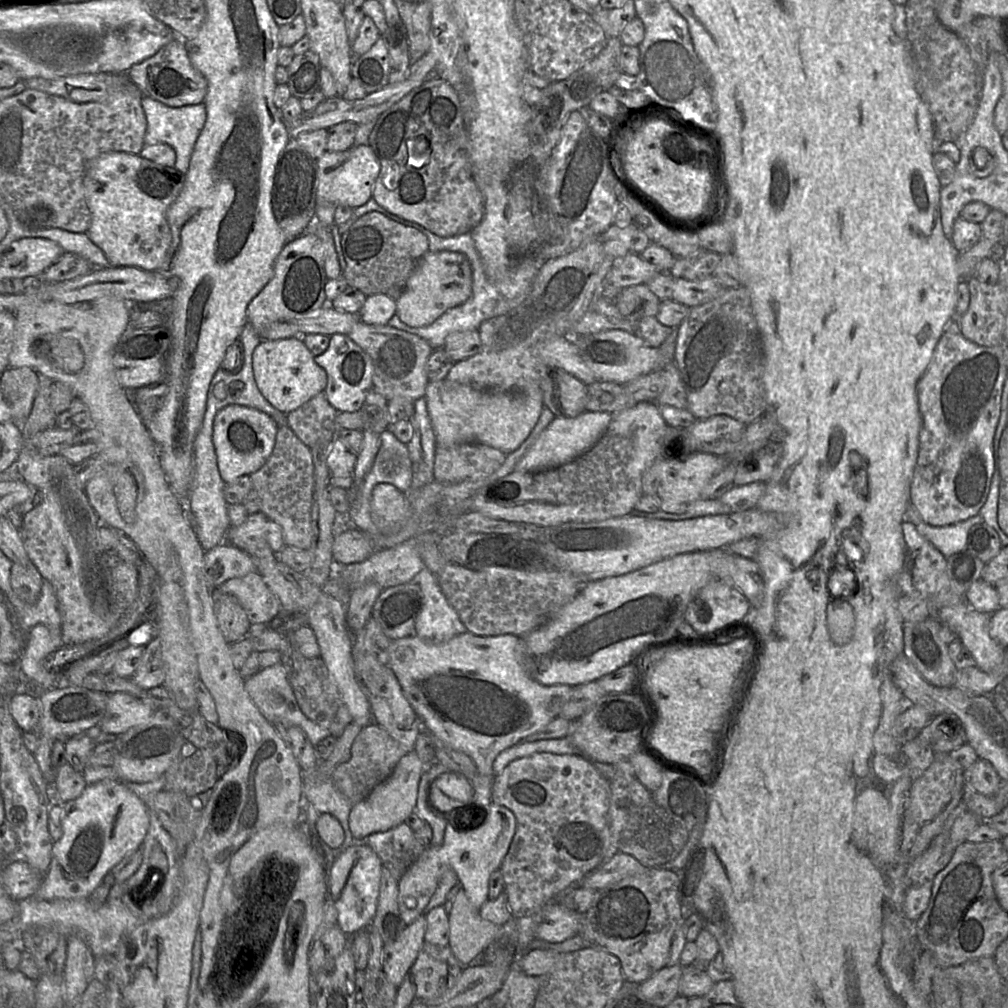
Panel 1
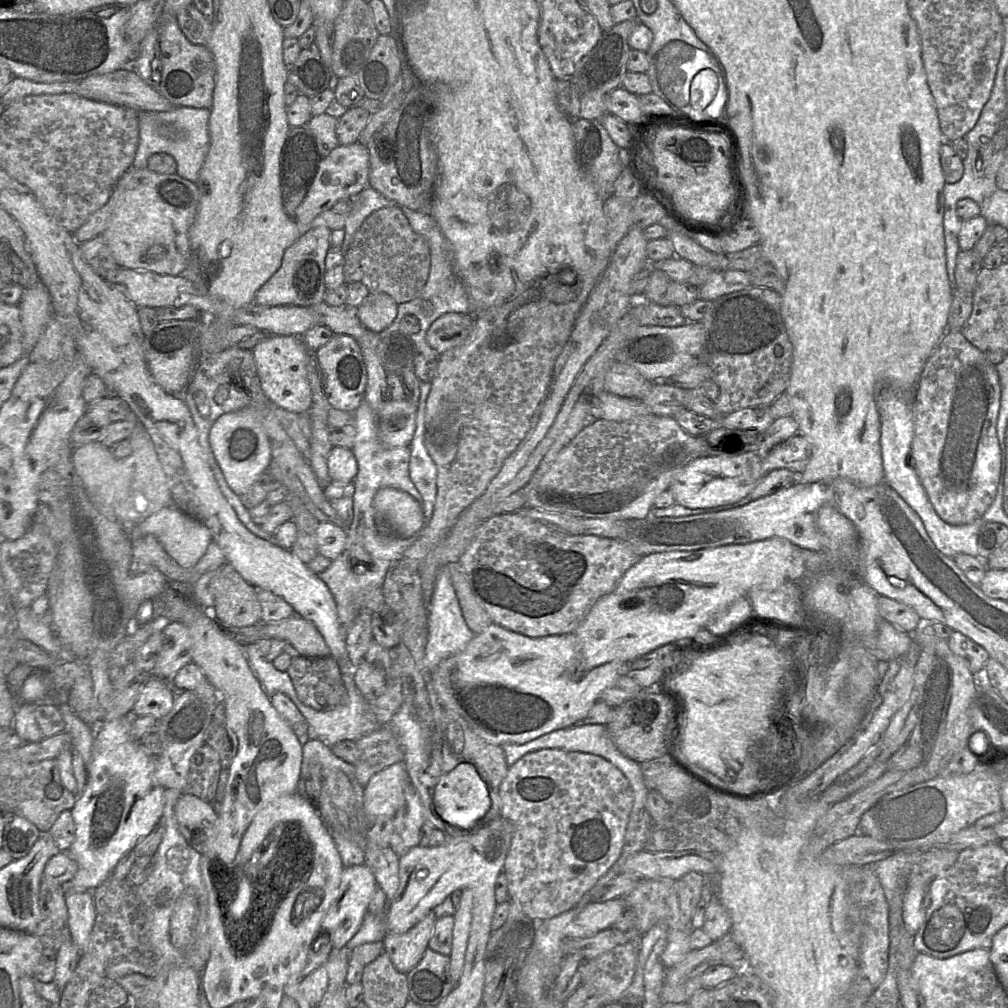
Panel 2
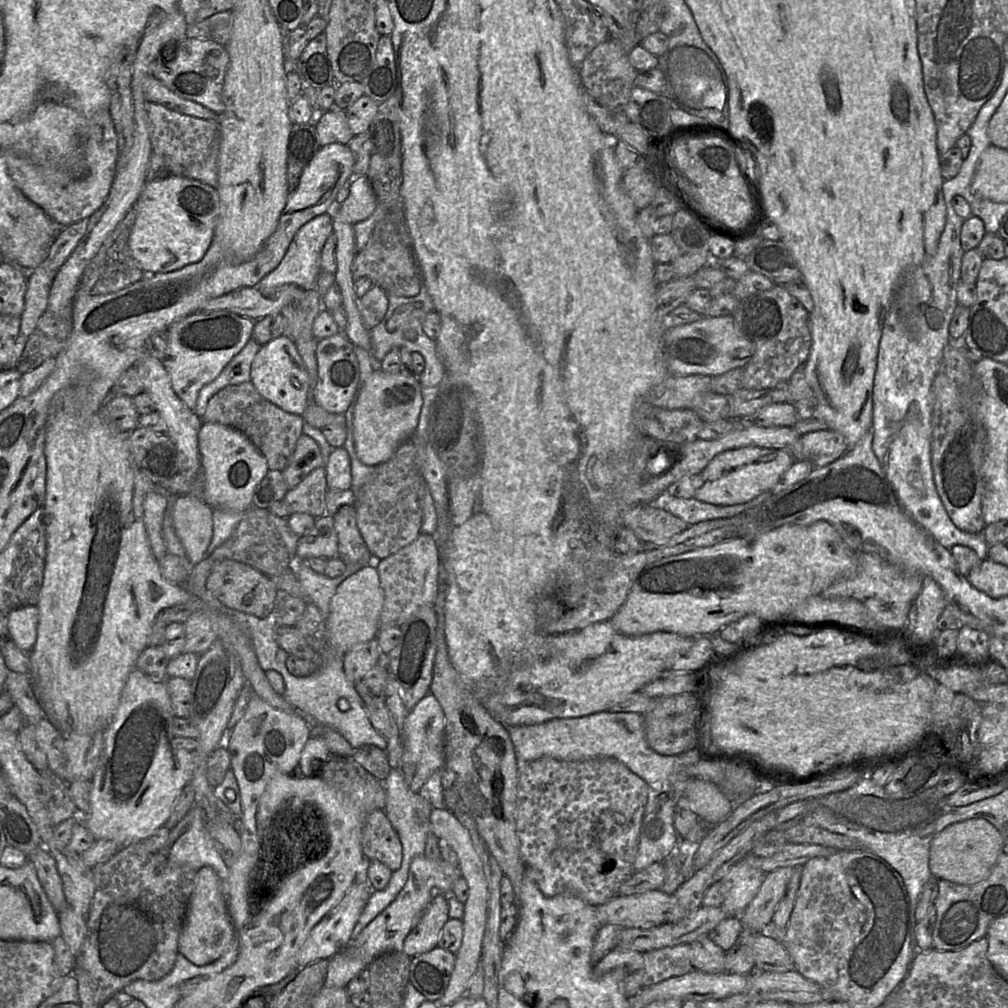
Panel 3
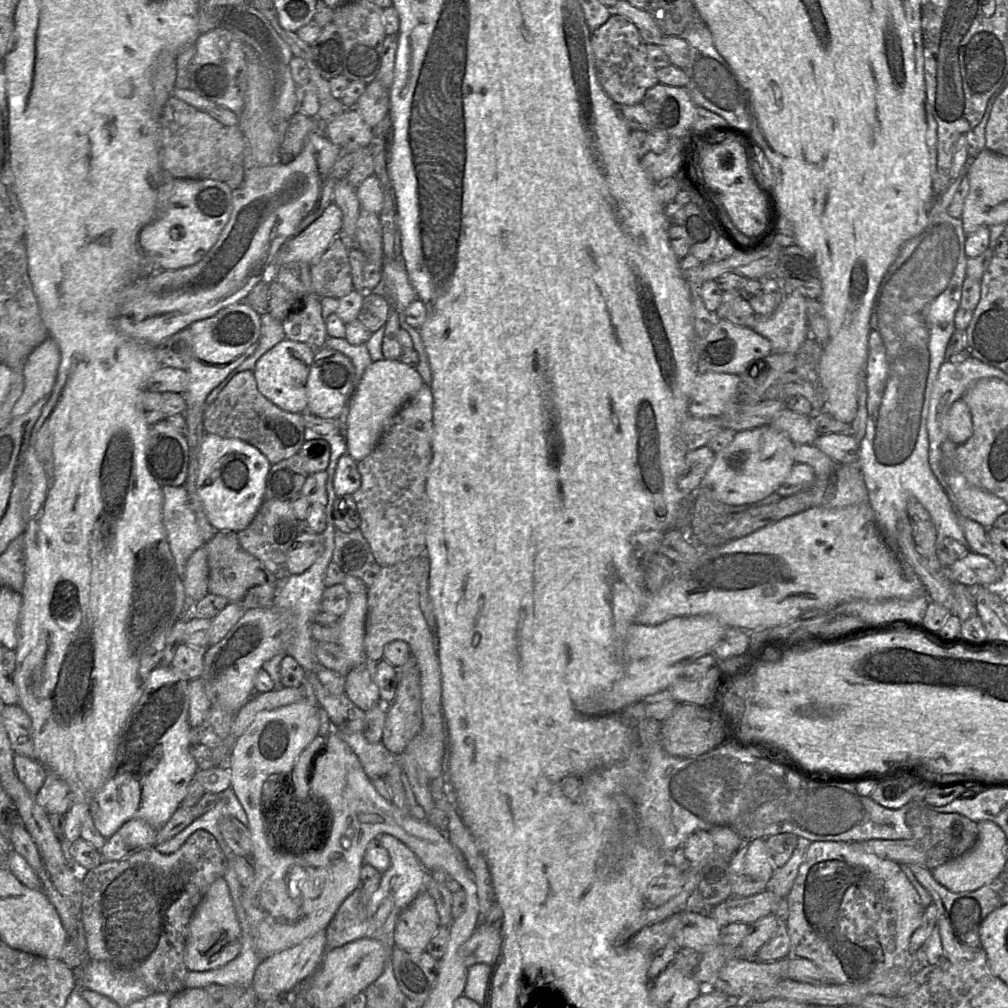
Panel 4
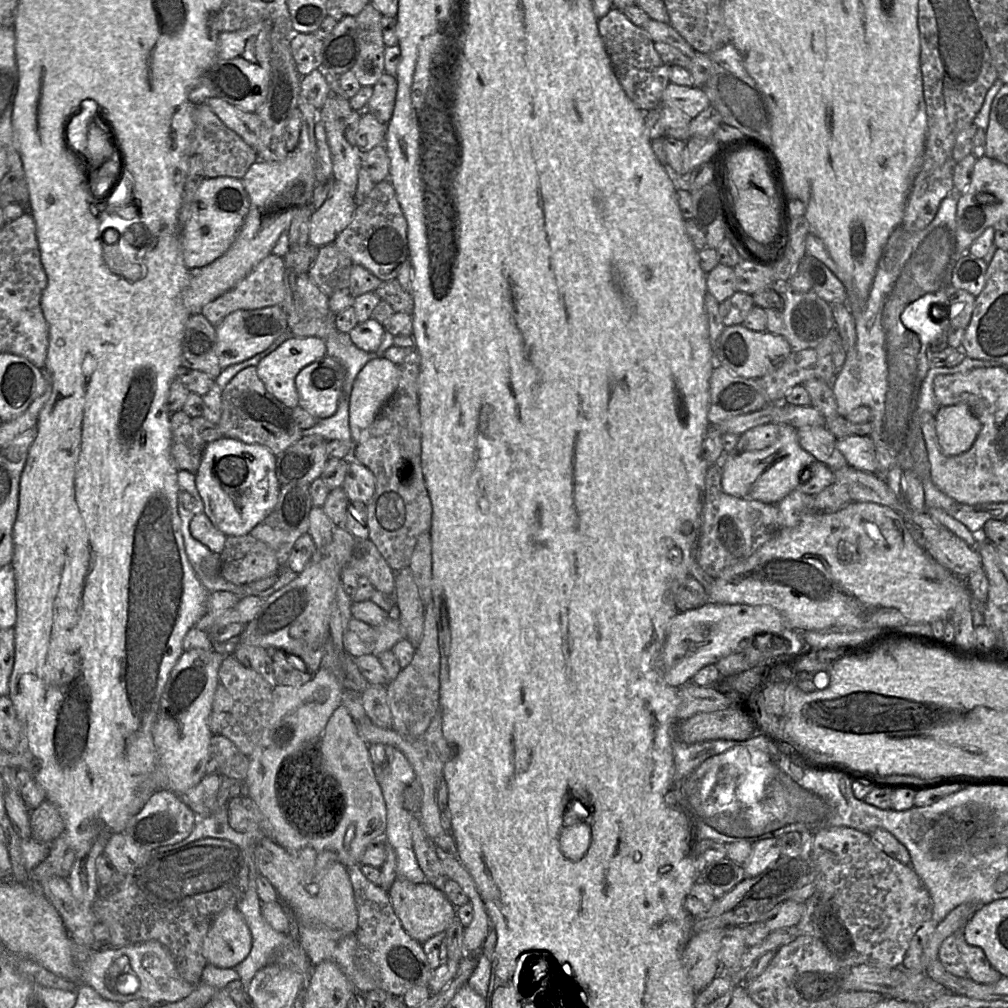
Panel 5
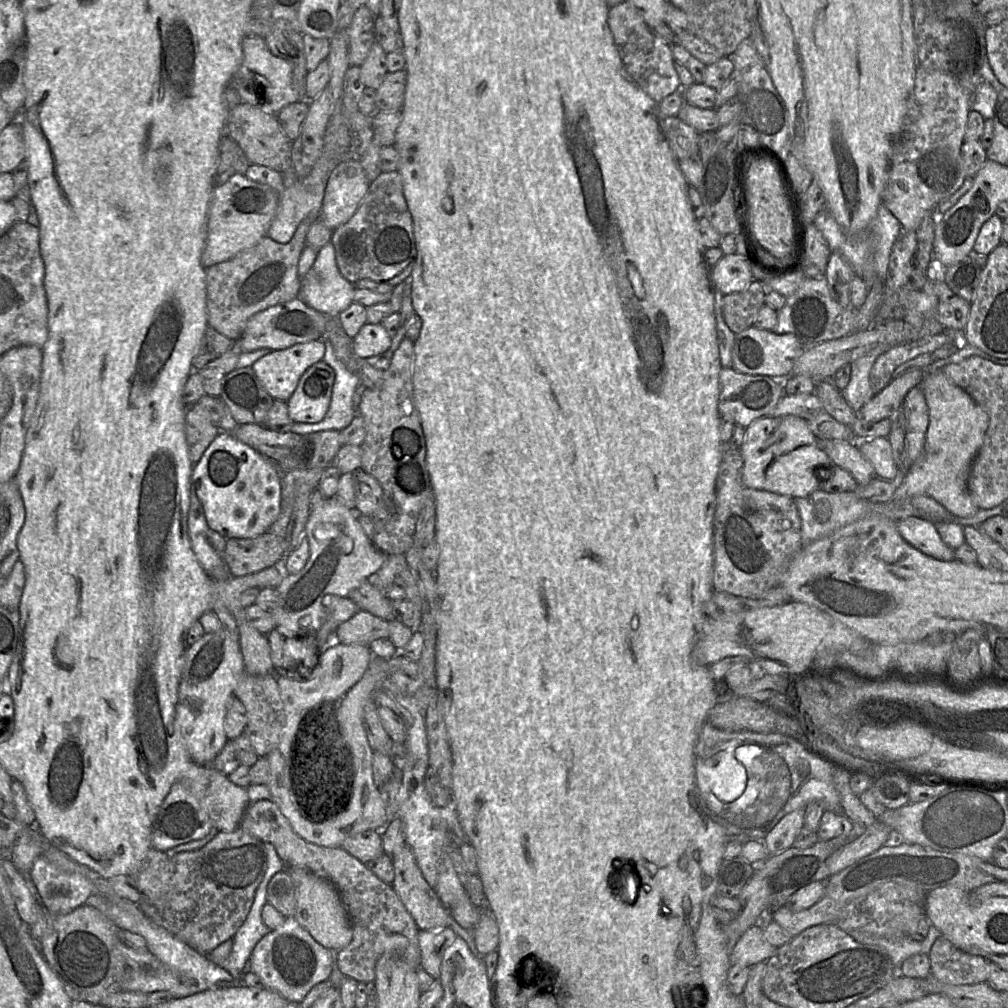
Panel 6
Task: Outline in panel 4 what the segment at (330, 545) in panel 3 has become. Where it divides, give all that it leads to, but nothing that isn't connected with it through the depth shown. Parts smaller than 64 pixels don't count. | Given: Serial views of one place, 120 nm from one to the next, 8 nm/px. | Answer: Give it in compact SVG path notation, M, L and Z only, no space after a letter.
M309 530L298 535L287 555L289 573L295 575L306 571L310 565L316 563L324 547L325 538L323 532L315 533Z

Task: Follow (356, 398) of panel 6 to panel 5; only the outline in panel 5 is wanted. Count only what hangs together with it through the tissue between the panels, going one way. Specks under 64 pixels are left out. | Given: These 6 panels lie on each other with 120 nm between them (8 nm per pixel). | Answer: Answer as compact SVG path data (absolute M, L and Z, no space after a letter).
M341 393L336 412L331 417L319 420L315 426L302 430L302 435L318 435L328 442L338 440L352 443L349 427L349 399L350 397L344 398Z

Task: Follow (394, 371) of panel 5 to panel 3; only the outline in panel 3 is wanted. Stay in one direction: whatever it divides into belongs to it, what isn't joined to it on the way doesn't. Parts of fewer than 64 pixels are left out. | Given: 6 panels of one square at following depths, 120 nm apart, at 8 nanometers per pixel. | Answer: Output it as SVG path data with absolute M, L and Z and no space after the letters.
M403 368L397 374L374 370L365 381L354 409L353 439L358 459L368 466L389 460L397 448L414 435L422 405L418 376Z

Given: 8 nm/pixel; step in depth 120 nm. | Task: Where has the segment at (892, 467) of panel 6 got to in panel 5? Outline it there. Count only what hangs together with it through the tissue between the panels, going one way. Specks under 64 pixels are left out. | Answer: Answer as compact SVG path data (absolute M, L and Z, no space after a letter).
M870 436L840 438L837 439L836 446L848 465L861 471L878 474L875 446Z

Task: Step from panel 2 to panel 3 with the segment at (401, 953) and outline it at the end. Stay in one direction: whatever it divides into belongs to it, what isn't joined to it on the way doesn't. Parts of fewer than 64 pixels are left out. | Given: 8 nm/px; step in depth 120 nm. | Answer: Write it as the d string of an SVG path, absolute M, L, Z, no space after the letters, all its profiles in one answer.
M436 896L404 939L401 952L413 958L437 947L441 930L448 919L446 897Z

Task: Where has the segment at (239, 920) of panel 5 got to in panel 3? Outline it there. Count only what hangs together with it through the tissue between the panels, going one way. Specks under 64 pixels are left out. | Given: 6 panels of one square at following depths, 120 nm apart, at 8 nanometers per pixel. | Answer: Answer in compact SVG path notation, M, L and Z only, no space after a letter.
M203 867L195 877L195 886L178 938L178 953L192 964L202 966L223 955L231 947L235 936L236 932L229 916L226 898L221 892L218 877L212 868Z

